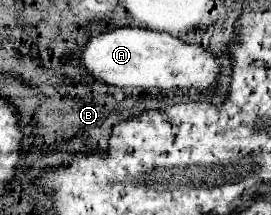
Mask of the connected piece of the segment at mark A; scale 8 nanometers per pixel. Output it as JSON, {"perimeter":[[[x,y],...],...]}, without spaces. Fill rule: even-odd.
{"perimeter":[[[122,26],[90,36],[90,40],[82,46],[80,66],[96,80],[118,88],[158,86],[166,90],[194,88],[198,92],[214,88],[216,76],[220,72],[218,60],[210,50],[196,44],[184,44],[182,40],[164,32],[138,26]]]}

